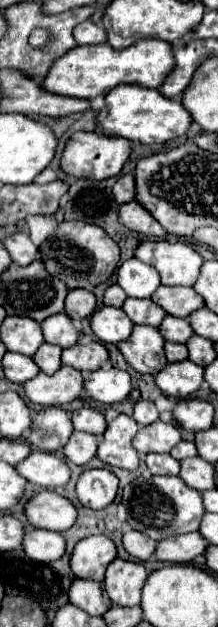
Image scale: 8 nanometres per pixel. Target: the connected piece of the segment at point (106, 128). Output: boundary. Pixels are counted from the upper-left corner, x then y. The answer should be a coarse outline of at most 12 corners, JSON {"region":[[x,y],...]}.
{"region":[[120,85],[98,113],[104,135],[166,143],[192,125],[182,101]]}

